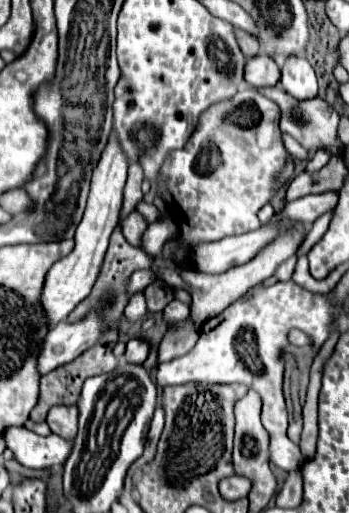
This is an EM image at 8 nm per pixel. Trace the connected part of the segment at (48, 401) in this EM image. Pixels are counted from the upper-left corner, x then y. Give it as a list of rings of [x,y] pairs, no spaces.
[[[111,331],[111,335],[107,335],[107,339],[103,339],[103,343],[97,343],[95,347],[91,347],[91,351],[85,351],[83,355],[79,355],[75,361],[67,363],[67,365],[61,365],[57,369],[53,369],[51,373],[43,375],[41,377],[41,393],[39,393],[39,401],[35,405],[35,409],[31,411],[31,421],[35,423],[41,423],[45,421],[47,413],[51,407],[55,405],[75,405],[79,395],[81,395],[81,387],[83,387],[83,381],[87,377],[93,377],[93,375],[101,375],[101,373],[111,373],[115,367],[117,367],[117,359],[115,355],[111,353],[111,347],[117,343],[117,331]]]

